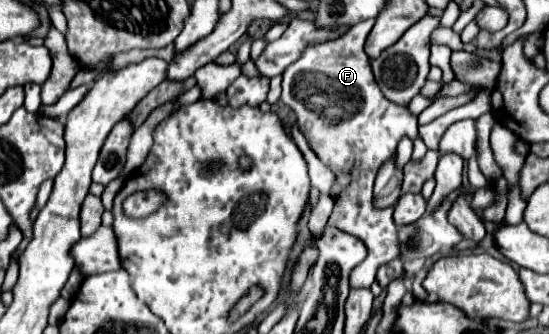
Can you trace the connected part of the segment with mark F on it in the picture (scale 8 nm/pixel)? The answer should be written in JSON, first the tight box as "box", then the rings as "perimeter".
{"box":[282,20,418,286],"perimeter":[[[364,20],[350,28],[346,38],[310,46],[298,62],[286,68],[282,80],[282,102],[296,112],[300,132],[306,136],[314,154],[334,172],[330,196],[334,210],[328,226],[354,234],[366,242],[368,256],[350,274],[350,286],[368,286],[376,280],[376,270],[398,256],[398,228],[394,224],[394,207],[374,210],[372,186],[378,166],[394,154],[402,136],[418,136],[418,118],[384,98],[374,82],[370,58],[364,52],[366,36],[374,22]]]}

